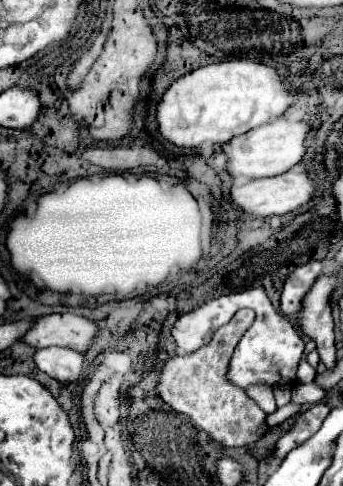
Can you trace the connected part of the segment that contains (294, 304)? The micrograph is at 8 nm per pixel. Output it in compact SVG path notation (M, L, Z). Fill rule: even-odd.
M312 260L300 268L296 268L284 284L282 290L282 298L280 298L280 308L282 314L286 314L288 318L294 318L300 308L302 308L302 300L308 294L308 288L312 288L314 280L322 274L322 262Z

